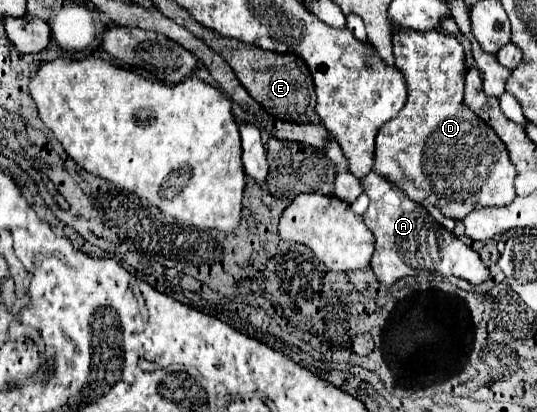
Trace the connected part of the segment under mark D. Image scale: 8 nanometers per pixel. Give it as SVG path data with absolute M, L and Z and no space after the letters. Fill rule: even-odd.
M399 30L393 34L393 54L407 84L407 102L399 116L383 124L377 134L375 172L401 188L411 200L431 202L455 220L477 208L511 204L517 172L499 136L463 102L467 66L457 38L435 30ZM479 150L495 150L485 166ZM467 168L473 170L467 172Z

